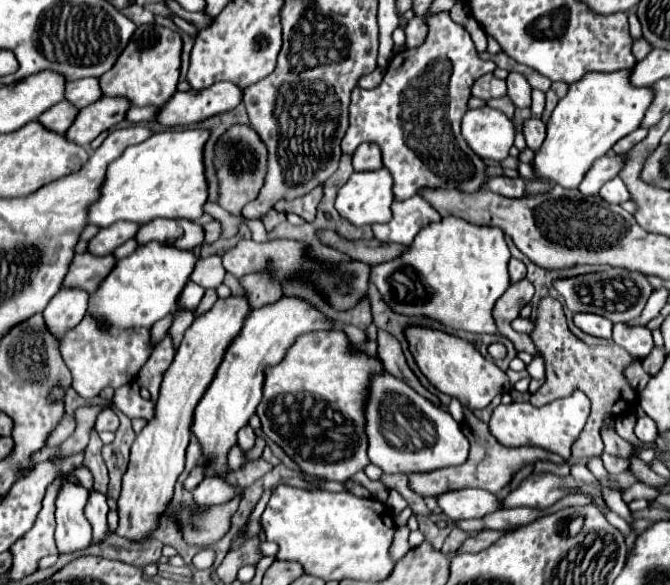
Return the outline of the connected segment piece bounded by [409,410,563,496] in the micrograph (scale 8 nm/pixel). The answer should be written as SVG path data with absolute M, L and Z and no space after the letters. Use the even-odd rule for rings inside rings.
M465 410L465 422L461 424L463 428L467 428L467 438L471 442L471 452L467 462L459 464L459 466L451 466L451 468L441 468L441 470L433 470L433 472L413 472L413 476L409 476L409 488L421 496L439 496L445 494L449 490L463 490L463 488L483 488L489 492L501 492L501 488L509 482L509 478L519 472L527 462L537 462L537 460L553 460L553 462L563 462L563 458L559 458L557 454L549 454L541 448L535 446L517 446L517 448L509 448L503 446L495 440L495 436L489 432L489 426L485 422L481 422L479 418L475 418L473 412Z

